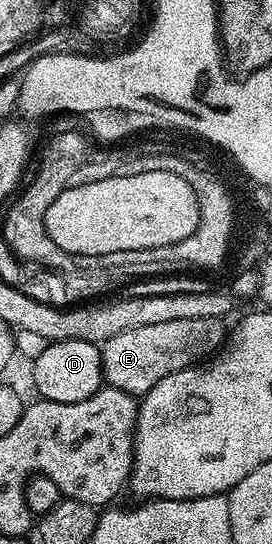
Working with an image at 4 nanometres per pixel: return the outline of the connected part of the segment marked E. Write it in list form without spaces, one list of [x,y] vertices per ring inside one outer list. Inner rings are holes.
[[[200,317],[128,329],[101,346],[105,382],[134,397],[142,397],[163,377],[197,366],[213,356],[227,338],[228,329],[224,325],[224,319]]]

